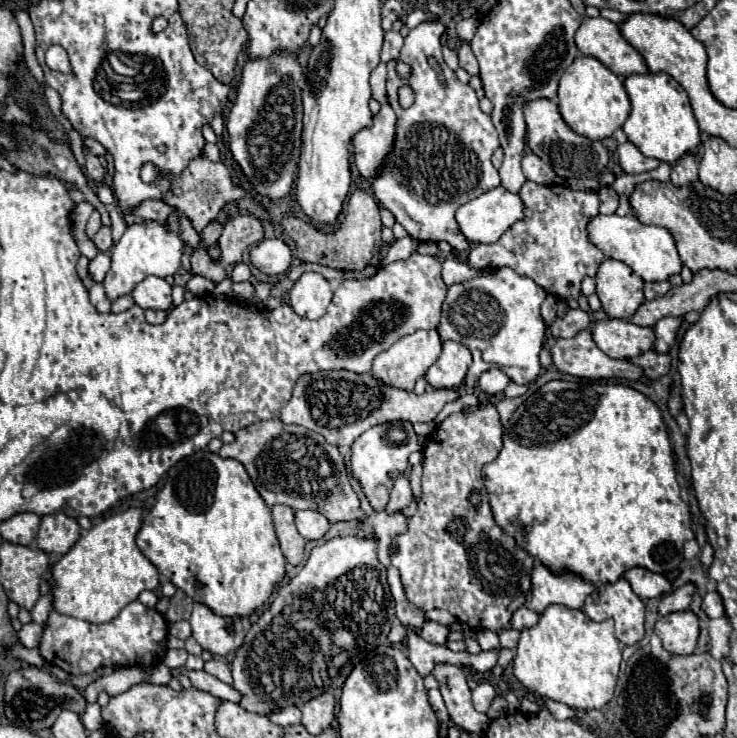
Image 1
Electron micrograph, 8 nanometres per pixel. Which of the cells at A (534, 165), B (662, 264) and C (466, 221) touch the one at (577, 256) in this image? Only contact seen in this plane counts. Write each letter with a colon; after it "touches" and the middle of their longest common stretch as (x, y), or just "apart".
A: touches (545, 184)
B: touches (591, 240)
C: touches (511, 225)

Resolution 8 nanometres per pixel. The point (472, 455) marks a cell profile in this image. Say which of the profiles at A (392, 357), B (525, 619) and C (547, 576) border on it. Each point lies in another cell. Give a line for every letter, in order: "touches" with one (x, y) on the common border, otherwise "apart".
A: apart
B: touches (513, 613)
C: touches (531, 584)

